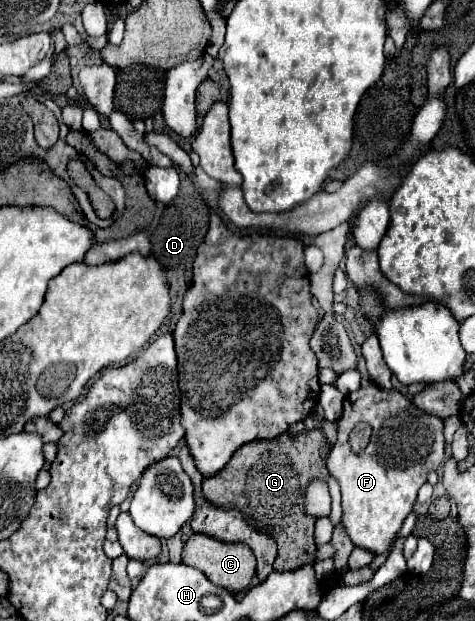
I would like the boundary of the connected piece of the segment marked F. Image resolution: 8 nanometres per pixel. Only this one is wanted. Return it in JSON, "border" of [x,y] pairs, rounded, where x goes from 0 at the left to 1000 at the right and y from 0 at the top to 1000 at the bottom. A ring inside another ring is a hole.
{"border":[[[766,612],[754,631],[724,641],[724,660],[707,686],[712,709],[686,750],[720,789],[720,844],[749,882],[804,895],[867,824],[876,795],[897,779],[901,763],[935,747],[935,680],[876,657],[842,628],[808,628],[792,615]],[[754,680],[783,686],[779,715],[762,731],[745,731],[733,718],[733,699]]]}

